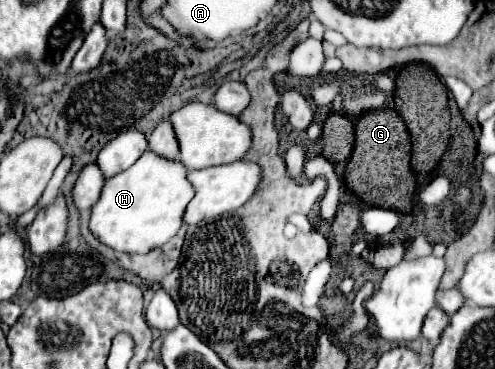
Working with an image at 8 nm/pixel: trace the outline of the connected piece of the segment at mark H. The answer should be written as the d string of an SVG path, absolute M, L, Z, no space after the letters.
M147 150L131 168L111 176L105 180L105 186L101 190L99 200L95 206L91 206L91 216L89 216L89 230L97 236L97 240L117 252L127 252L127 254L147 254L155 248L161 248L165 242L169 242L179 228L183 226L183 212L185 206L191 202L195 196L193 186L187 180L187 168L181 162L171 162L155 152Z

